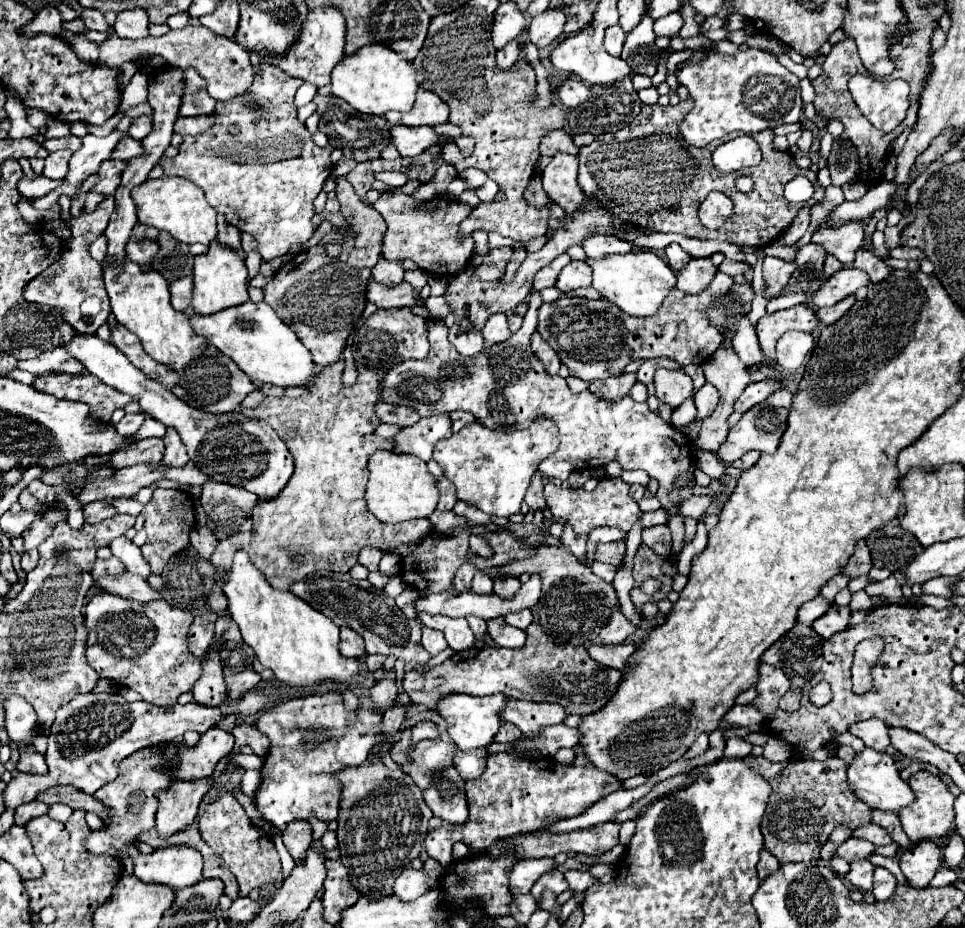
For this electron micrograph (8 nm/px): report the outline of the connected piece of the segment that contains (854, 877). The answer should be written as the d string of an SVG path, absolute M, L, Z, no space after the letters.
M868 860L850 862L850 872L846 874L846 880L862 892L870 892L874 880L874 866Z

